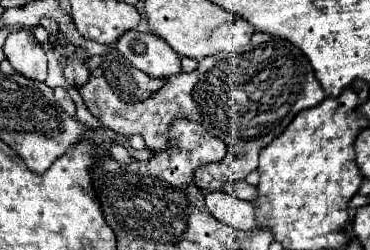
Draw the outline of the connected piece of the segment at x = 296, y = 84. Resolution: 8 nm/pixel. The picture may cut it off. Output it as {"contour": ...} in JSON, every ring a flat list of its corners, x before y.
{"contour":[[253,33,243,53,211,55,195,71,167,77,165,85,141,103,121,101,103,77,89,77,79,93,103,127,123,137,141,135,149,151,167,145,167,125,177,117,199,121,211,135,223,139,227,145,225,159,201,165,193,173,193,183,209,191,223,189,227,181,245,179,247,173,257,169,259,151,283,133,299,111,325,99,305,55,289,41,265,33]]}

